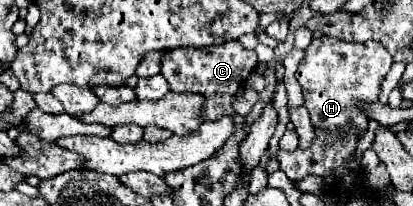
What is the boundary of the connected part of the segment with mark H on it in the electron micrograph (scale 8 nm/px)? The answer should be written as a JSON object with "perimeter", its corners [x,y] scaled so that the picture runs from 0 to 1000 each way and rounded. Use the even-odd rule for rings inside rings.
{"perimeter":[[[792,170],[758,189],[738,238],[738,277],[714,354],[734,432],[738,519],[753,558],[758,617],[787,626],[792,646],[860,646],[874,675],[893,607],[893,568],[874,529],[874,500],[918,490],[923,393],[942,354],[947,316],[952,277],[913,199],[840,209]]]}

